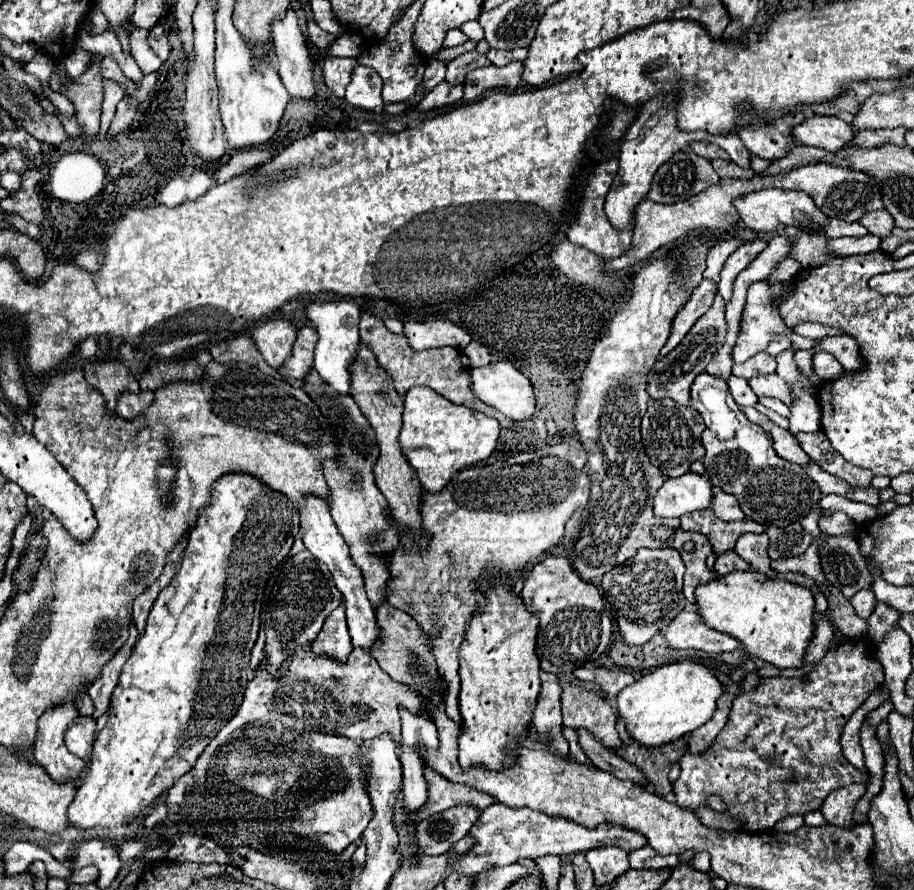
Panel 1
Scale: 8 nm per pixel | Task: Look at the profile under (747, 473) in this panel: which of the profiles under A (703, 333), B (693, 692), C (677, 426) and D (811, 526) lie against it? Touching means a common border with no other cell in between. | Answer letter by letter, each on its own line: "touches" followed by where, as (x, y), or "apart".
A: touches (691, 385)
B: apart
C: touches (703, 431)
D: touches (808, 514)

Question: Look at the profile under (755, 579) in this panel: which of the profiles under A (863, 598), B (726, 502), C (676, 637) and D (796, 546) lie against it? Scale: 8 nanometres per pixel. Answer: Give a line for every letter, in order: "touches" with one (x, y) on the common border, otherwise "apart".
A: apart
B: apart
C: touches (716, 629)
D: apart

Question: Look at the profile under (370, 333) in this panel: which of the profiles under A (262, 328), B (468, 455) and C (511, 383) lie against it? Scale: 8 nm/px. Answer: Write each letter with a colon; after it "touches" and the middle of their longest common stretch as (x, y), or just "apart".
A: apart
B: touches (456, 403)
C: touches (483, 401)

